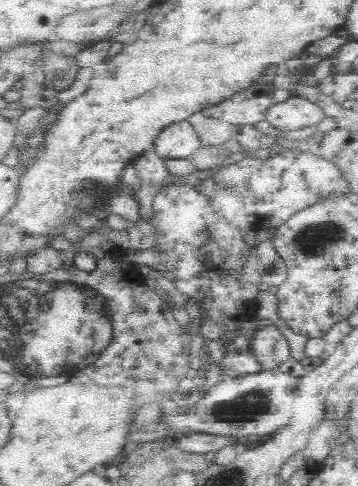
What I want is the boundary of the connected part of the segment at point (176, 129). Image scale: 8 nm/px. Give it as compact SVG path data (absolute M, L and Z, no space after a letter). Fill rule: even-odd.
M188 121L174 124L172 127L166 128L162 133L155 140L152 149L164 159L164 162L173 159L191 161L194 154L205 147L205 144L198 136L196 128Z

